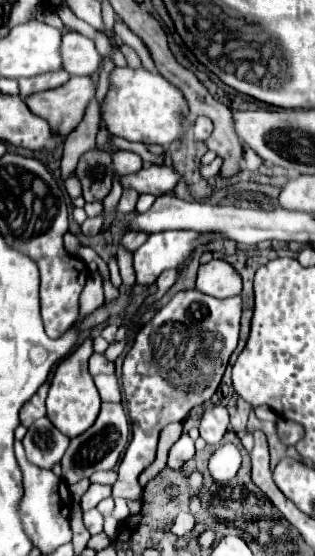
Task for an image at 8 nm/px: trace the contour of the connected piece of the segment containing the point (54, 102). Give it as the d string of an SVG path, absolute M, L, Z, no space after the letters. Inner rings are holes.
M70 76L64 86L28 96L26 104L34 114L46 118L54 132L68 136L82 122L94 94L96 82L90 76Z

